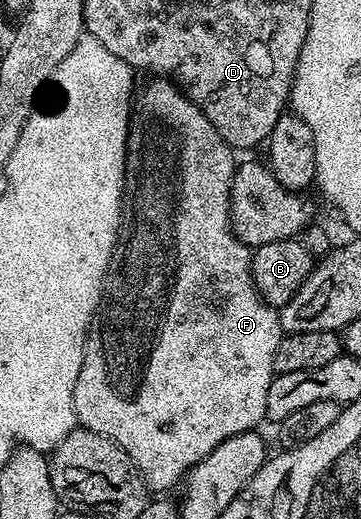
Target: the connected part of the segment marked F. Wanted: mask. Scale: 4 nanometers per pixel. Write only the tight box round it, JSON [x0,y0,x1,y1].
[74,78,282,489]

